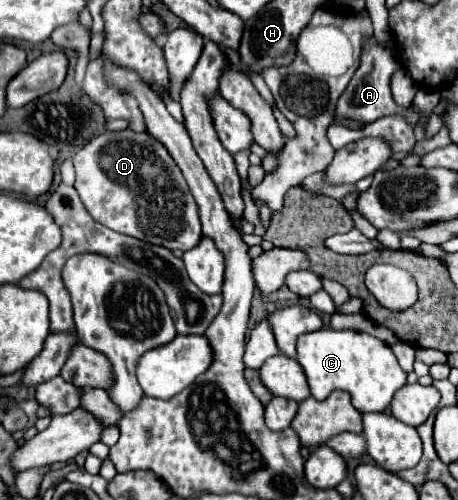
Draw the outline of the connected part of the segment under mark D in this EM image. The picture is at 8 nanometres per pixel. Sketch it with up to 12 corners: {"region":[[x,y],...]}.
{"region":[[150,135],[74,155],[86,211],[166,249],[200,237],[196,201]]}

